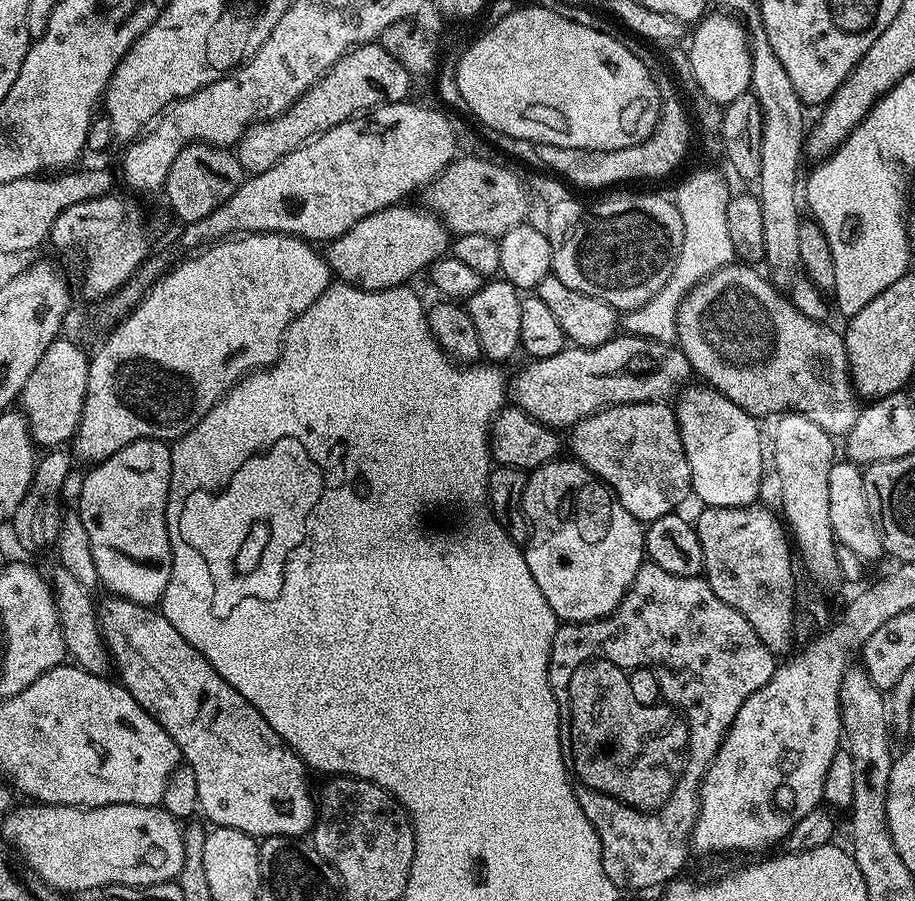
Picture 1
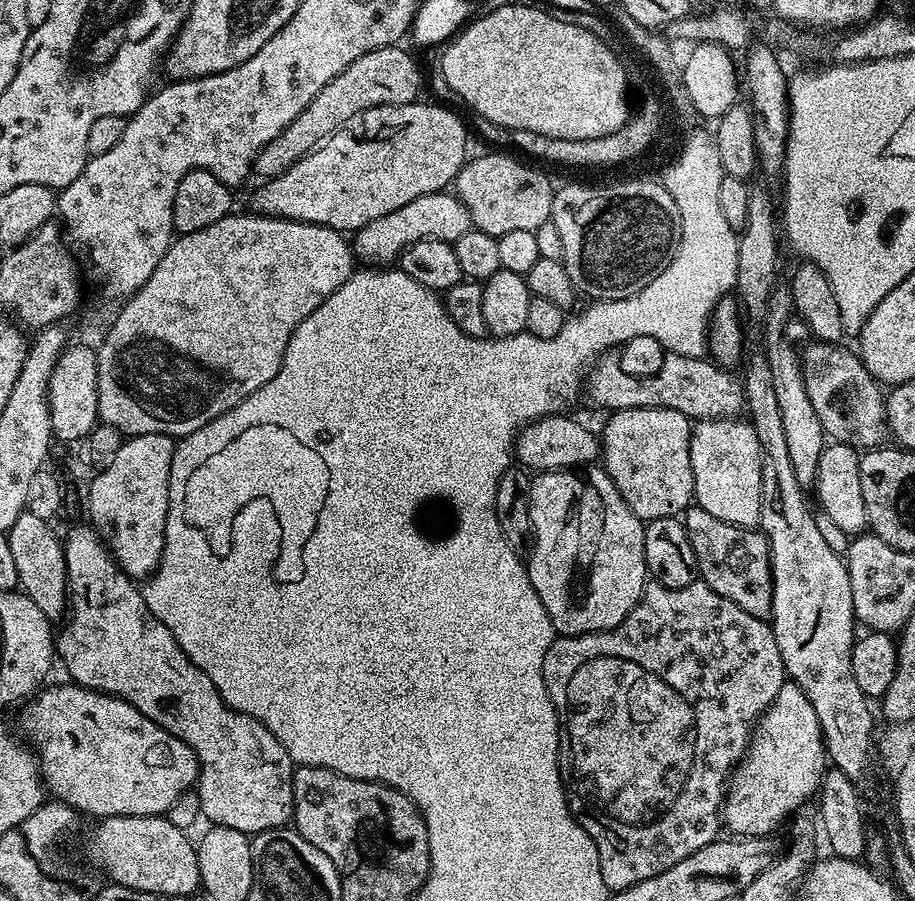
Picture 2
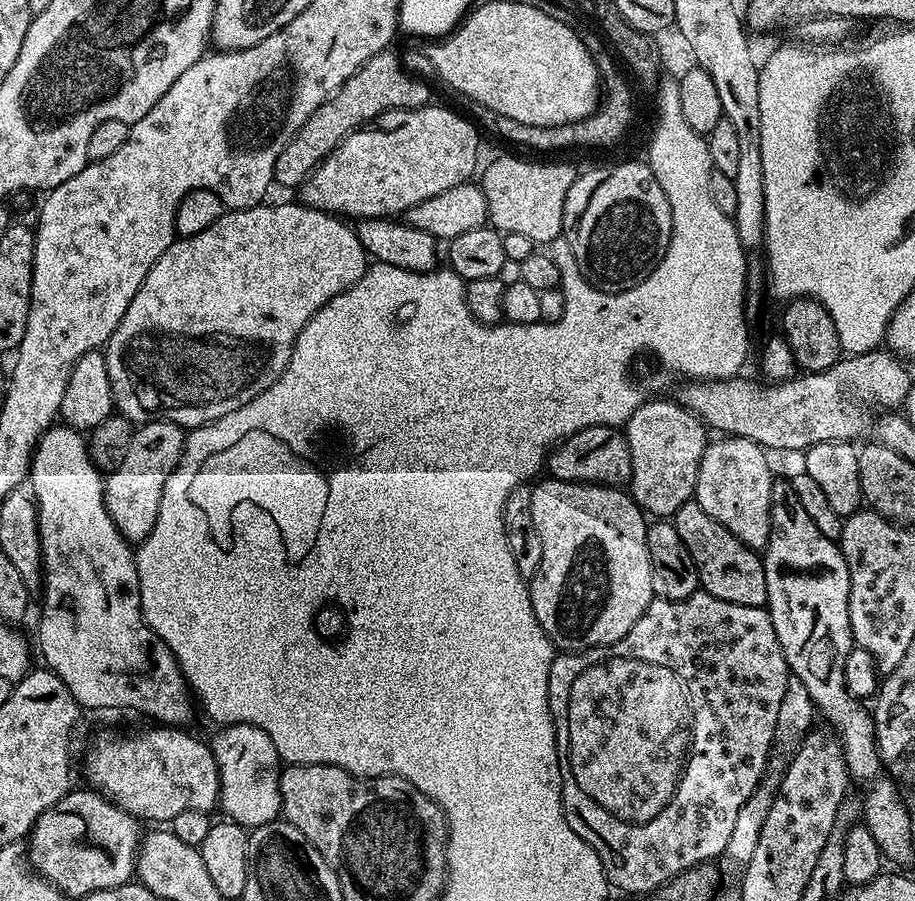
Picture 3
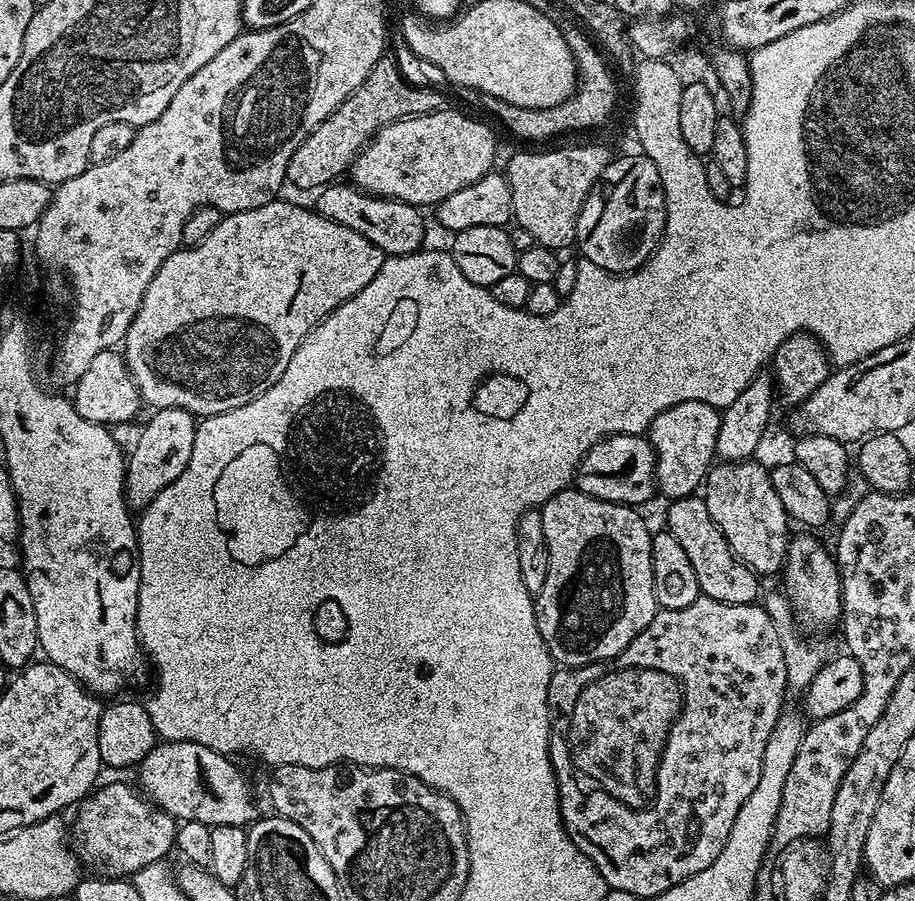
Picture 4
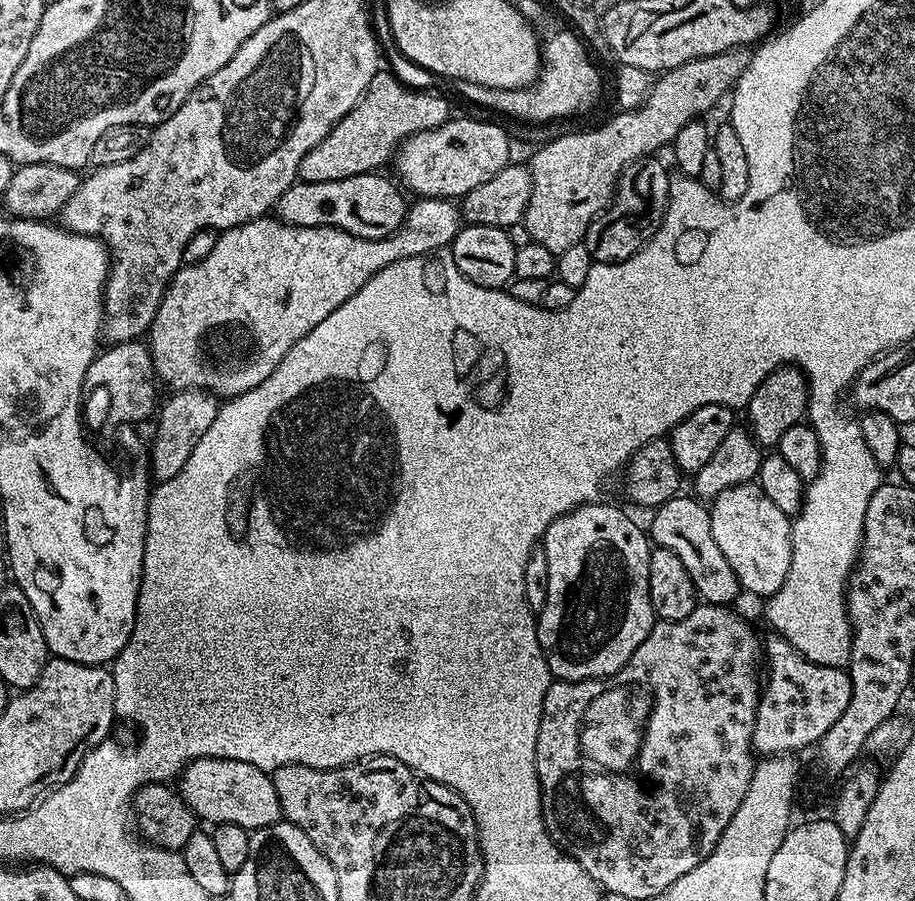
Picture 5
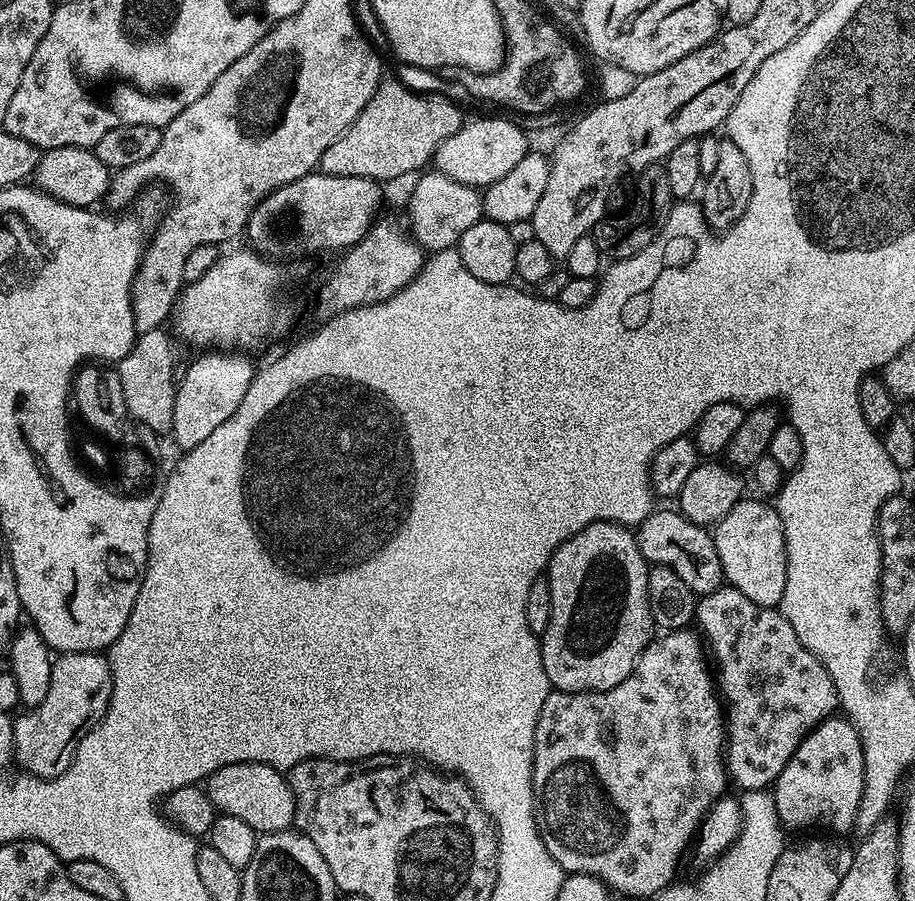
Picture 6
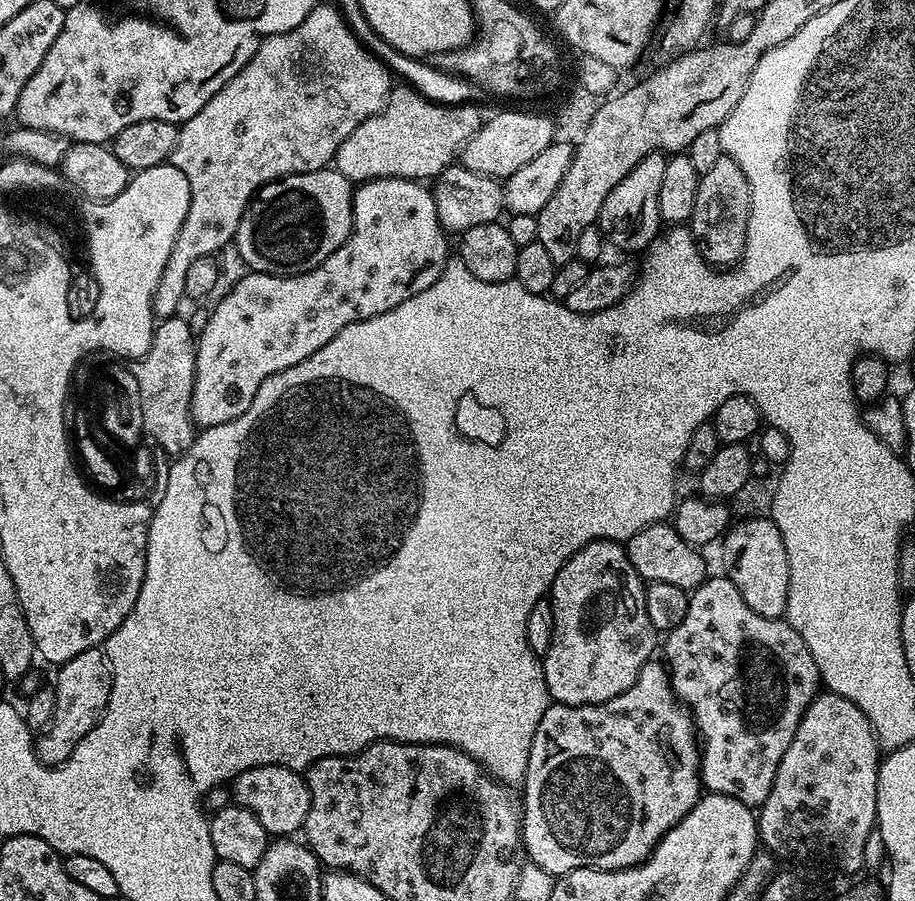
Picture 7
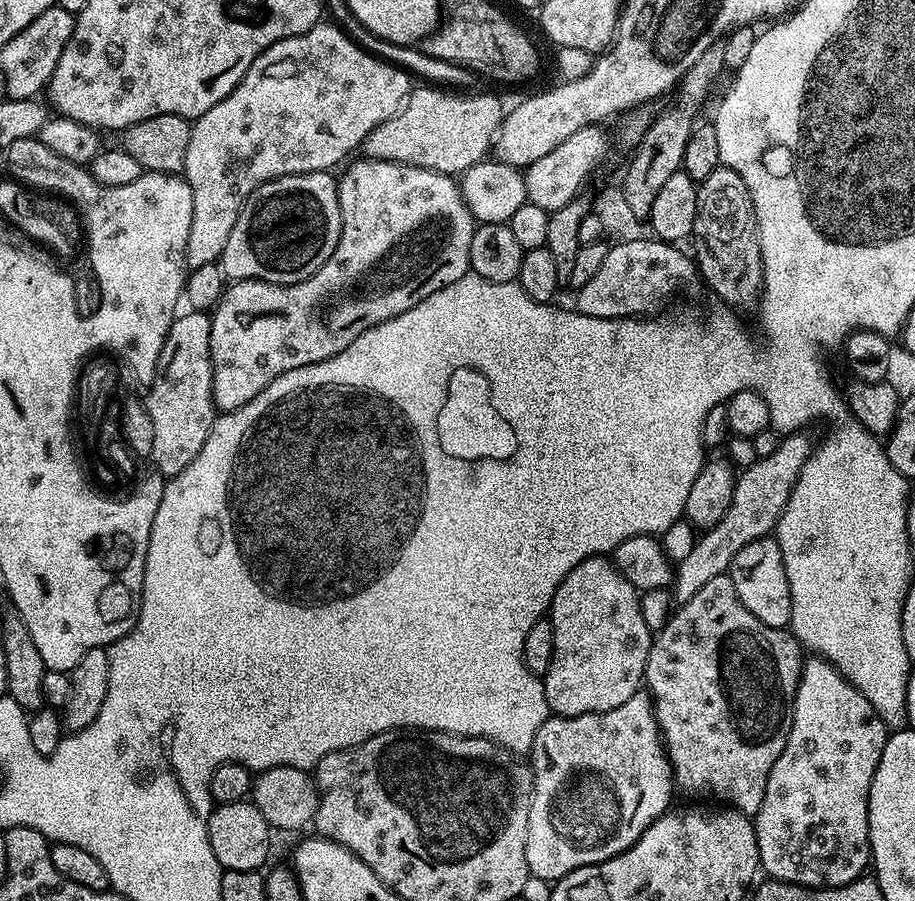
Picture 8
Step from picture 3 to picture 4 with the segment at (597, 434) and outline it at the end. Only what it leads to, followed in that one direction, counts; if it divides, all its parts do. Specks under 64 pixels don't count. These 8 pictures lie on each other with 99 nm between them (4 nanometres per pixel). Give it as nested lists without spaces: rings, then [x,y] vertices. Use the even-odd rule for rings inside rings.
[[[618,434],[617,436],[607,436],[605,440],[600,440],[582,458],[582,462],[576,468],[574,484],[579,491],[606,502],[615,504],[627,504],[629,506],[641,506],[651,498],[652,492],[657,491],[656,487],[656,451],[652,449],[652,444],[647,435],[631,436],[630,434]]]

